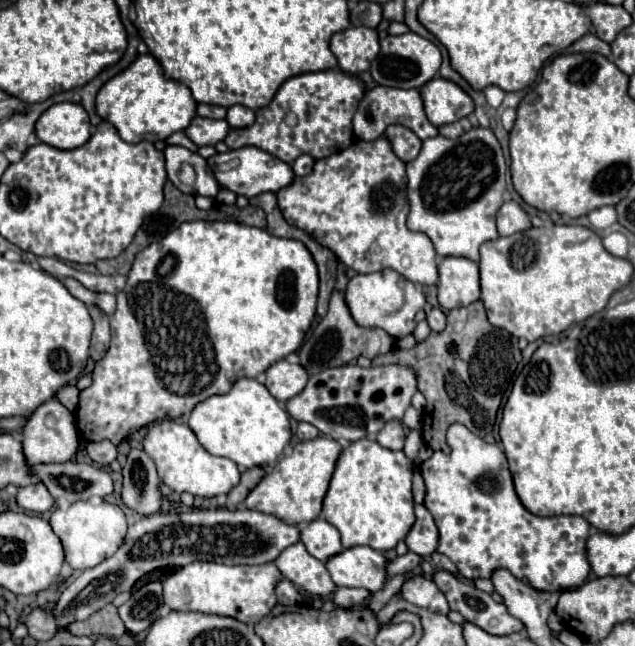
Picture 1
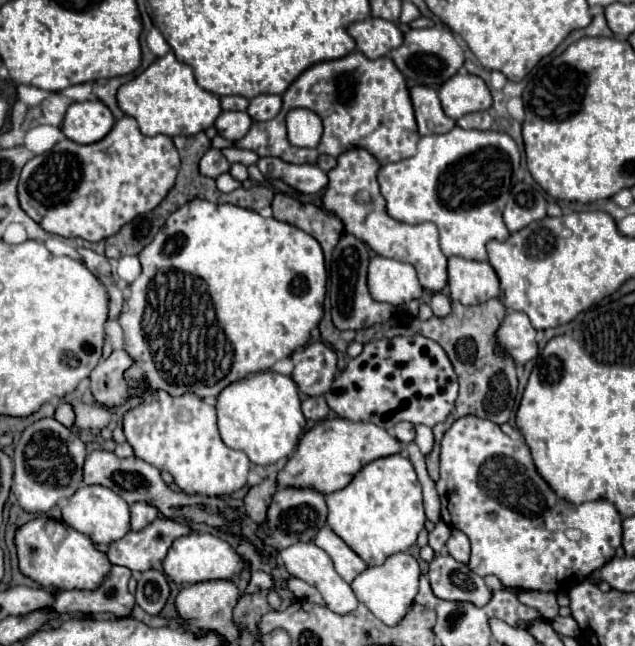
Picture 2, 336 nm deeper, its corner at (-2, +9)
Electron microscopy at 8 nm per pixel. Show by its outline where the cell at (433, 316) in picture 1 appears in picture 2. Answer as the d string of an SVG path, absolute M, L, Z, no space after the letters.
M436 292L436 294L432 294L430 308L432 308L434 316L448 316L450 314L450 298L442 292Z

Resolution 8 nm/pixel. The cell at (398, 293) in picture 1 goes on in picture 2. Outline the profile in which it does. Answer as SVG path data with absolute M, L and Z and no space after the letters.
M374 256L368 266L368 288L374 300L392 306L406 304L422 296L422 286L412 264L384 256Z

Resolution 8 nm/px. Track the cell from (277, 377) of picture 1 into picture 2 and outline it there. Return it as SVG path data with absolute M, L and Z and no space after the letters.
M312 342L308 348L292 352L292 380L300 392L308 396L322 396L336 374L336 352L324 342Z

